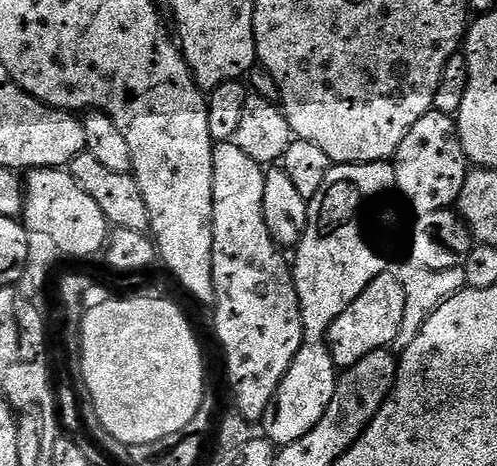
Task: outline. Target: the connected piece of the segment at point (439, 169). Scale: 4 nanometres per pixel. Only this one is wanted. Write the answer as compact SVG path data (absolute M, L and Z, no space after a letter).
M434 109L421 117L395 150L393 166L398 194L403 194L404 201L415 210L416 216L454 208L469 174L469 164L455 130L455 119Z

